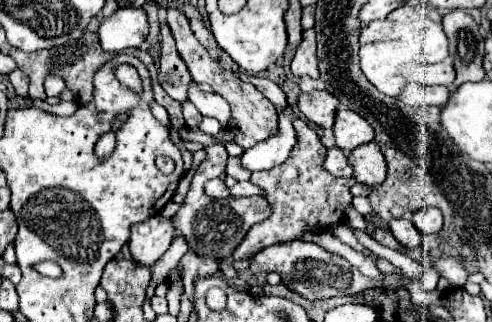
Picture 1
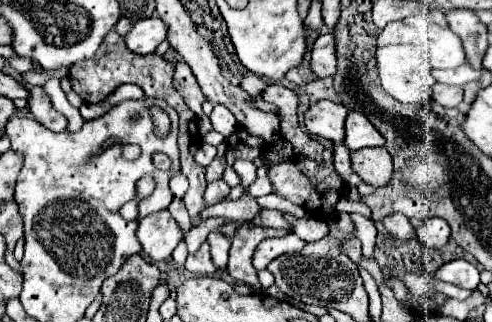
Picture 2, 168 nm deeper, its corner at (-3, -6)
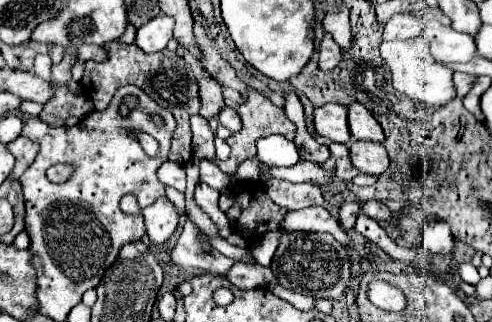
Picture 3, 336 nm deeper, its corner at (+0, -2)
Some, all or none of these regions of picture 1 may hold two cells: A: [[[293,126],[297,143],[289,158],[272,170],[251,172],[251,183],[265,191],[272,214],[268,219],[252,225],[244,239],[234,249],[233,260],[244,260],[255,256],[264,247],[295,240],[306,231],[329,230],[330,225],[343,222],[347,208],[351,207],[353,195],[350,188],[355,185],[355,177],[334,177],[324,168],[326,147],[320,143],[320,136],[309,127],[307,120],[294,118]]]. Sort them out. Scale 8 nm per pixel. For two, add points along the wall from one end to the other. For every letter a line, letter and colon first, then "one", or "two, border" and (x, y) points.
A: one

